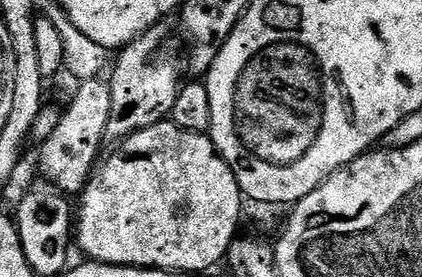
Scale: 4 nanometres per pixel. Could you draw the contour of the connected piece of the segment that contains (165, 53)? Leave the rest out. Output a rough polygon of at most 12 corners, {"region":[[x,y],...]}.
{"region":[[160,24],[122,47],[106,141],[170,115],[185,66]]}

